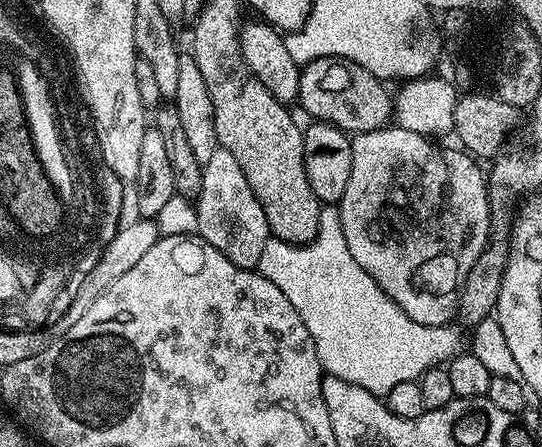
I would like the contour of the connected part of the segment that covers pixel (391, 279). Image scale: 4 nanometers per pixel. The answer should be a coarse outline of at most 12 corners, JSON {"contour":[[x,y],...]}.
{"contour":[[351,137],[350,254],[414,322],[447,325],[488,245],[463,150]]}

